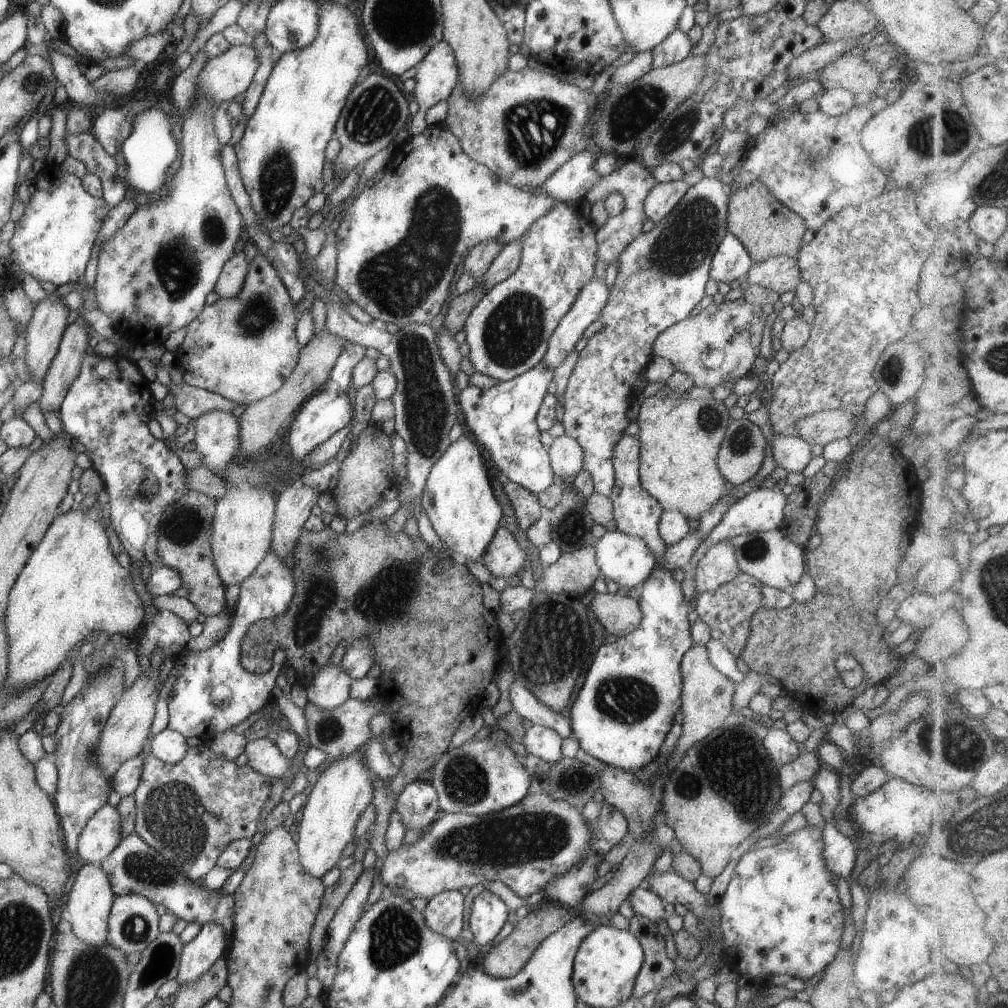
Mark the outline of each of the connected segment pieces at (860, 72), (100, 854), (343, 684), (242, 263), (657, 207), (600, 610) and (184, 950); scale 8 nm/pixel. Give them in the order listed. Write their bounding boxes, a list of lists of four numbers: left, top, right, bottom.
[[816,53,880,95],[76,803,120,864],[305,662,351,709],[214,252,248,298],[644,179,688,223],[588,593,642,637],[174,923,225,988]]

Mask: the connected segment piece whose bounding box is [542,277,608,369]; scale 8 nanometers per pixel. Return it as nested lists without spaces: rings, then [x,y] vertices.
[[[593,278],[580,288],[574,302],[555,326],[548,339],[543,362],[553,369],[559,367],[571,353],[582,332],[597,319],[608,298],[604,280]]]

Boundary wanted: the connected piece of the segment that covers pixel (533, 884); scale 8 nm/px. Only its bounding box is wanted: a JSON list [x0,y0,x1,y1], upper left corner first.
[380,793,592,900]

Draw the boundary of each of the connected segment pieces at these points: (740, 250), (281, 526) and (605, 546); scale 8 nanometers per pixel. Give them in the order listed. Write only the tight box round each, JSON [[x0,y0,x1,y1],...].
[[708,233,752,283],[270,485,320,568],[594,531,657,590]]

